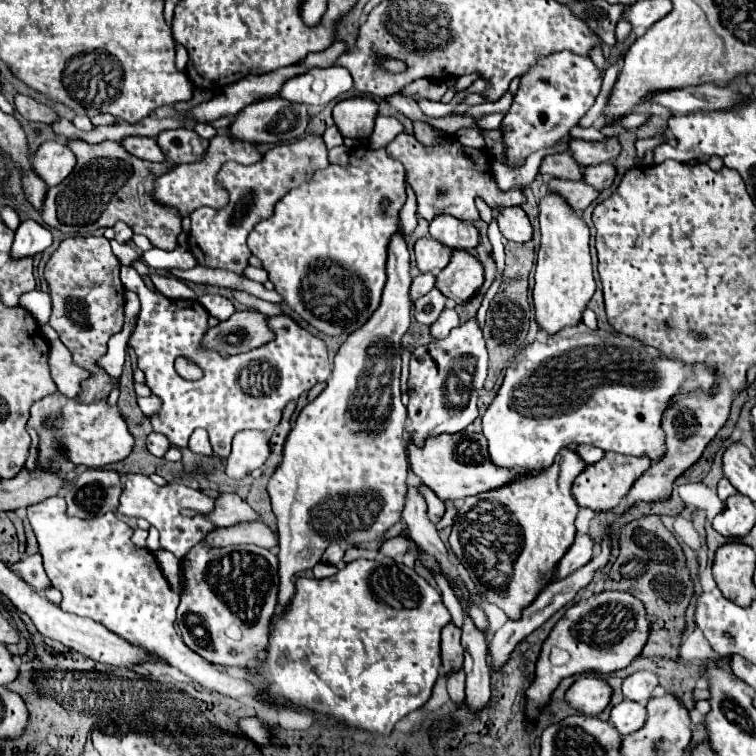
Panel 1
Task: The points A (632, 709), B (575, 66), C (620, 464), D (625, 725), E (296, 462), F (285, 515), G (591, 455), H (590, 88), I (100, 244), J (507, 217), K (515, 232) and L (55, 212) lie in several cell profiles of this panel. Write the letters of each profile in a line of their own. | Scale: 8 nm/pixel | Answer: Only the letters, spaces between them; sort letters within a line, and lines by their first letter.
A D
B H
C
E F
G
I
J K
L

